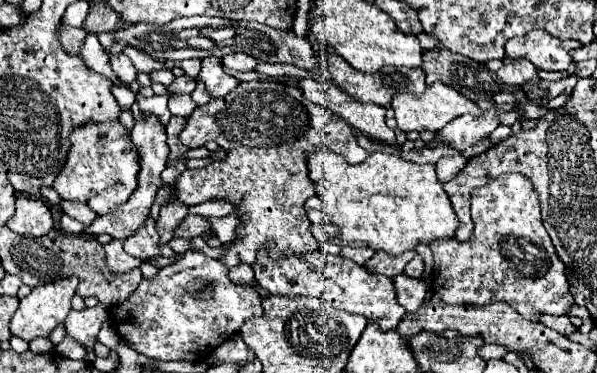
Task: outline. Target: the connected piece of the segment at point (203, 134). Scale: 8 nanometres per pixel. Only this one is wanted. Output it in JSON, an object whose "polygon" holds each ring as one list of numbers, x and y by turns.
{"polygon":[[269,80,241,82,227,96,197,106,187,118,179,140,185,146,213,140,227,152,223,162,183,172,177,178,177,198,187,206,205,200,227,200,235,206,243,224,237,228,241,240,233,242,221,258,229,268,241,262,251,266,259,246,269,246,273,258,317,250,319,242,309,230,311,222,303,208,305,200,313,196,307,156,319,148,329,148,345,156,347,162,357,164,369,154,357,144,351,126,341,116,313,104,295,86]]}

